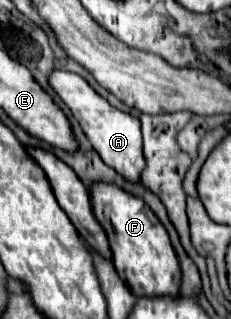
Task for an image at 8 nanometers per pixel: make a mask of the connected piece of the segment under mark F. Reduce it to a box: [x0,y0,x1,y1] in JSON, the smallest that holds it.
[90,184,180,298]

